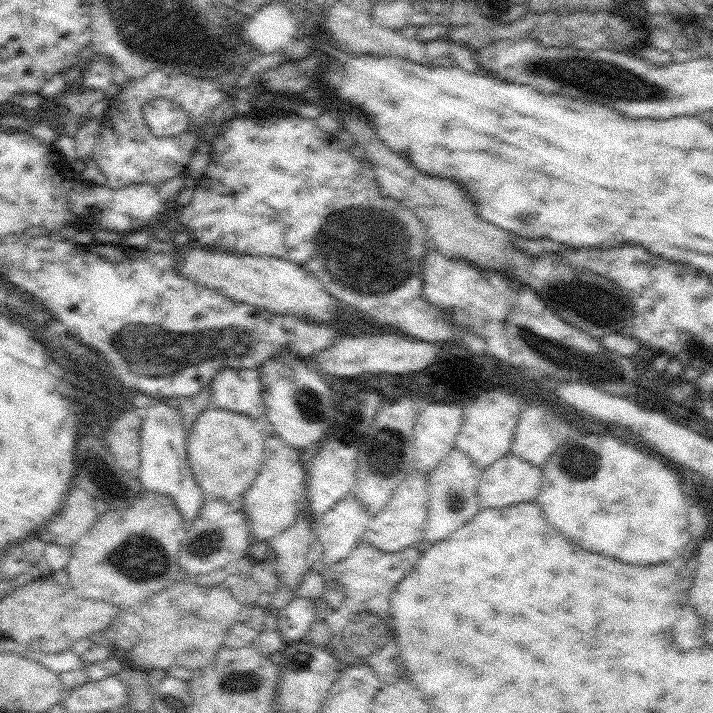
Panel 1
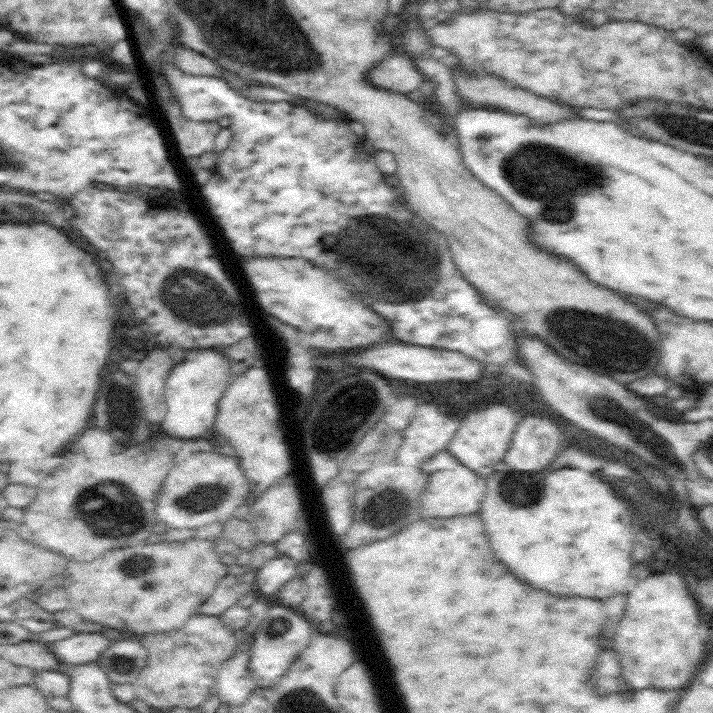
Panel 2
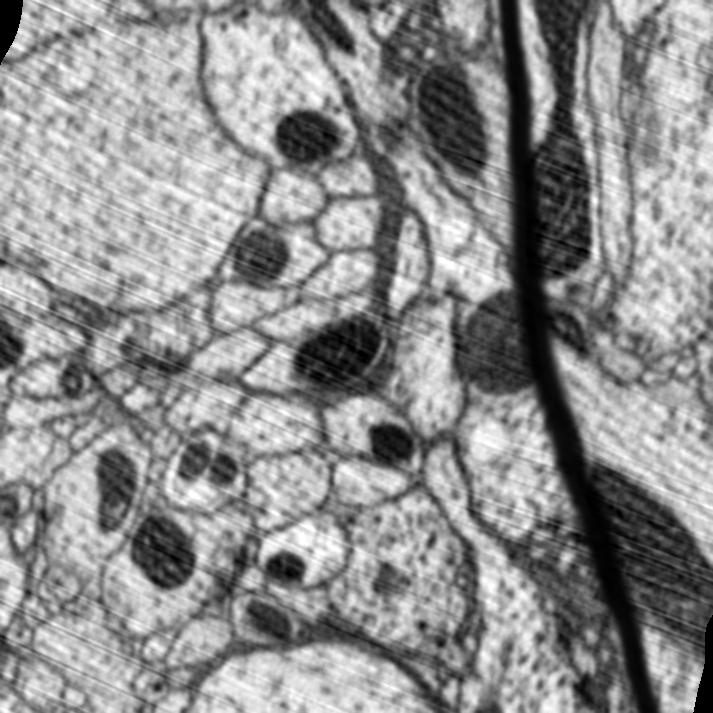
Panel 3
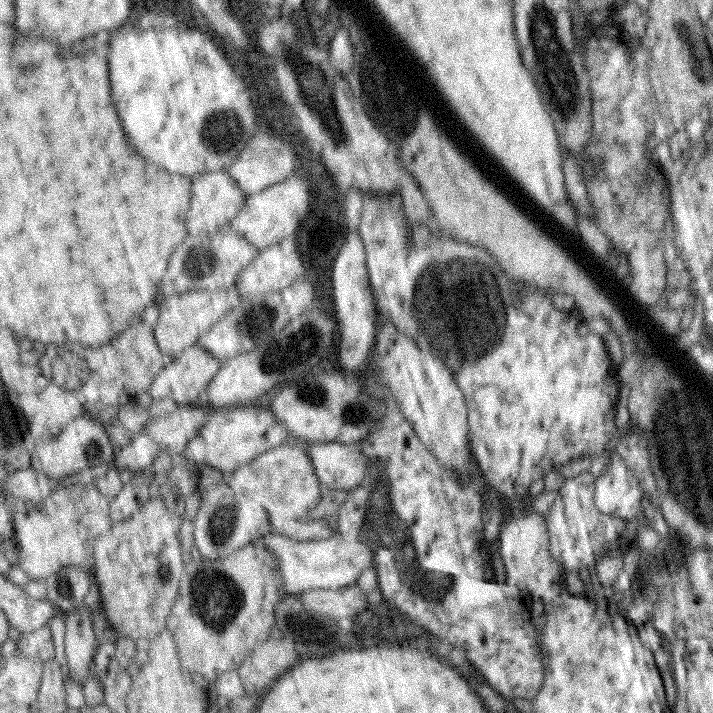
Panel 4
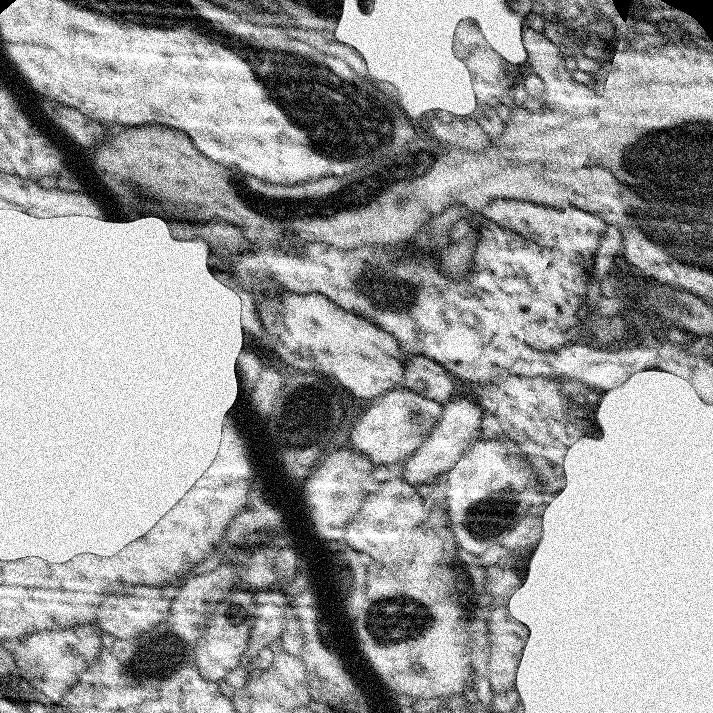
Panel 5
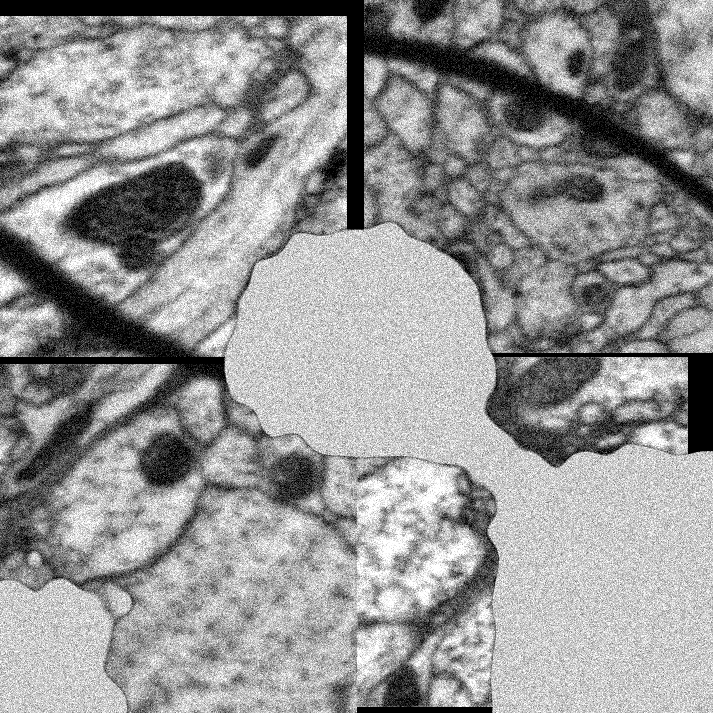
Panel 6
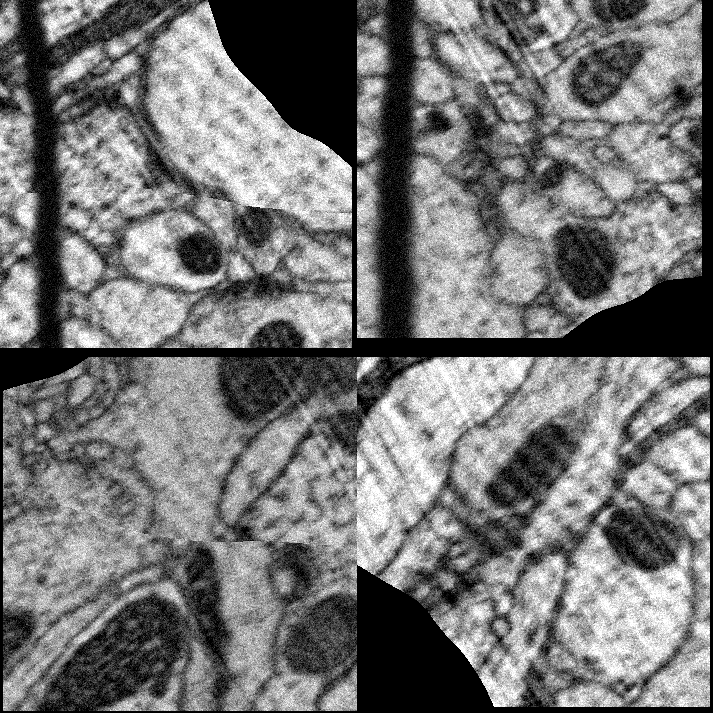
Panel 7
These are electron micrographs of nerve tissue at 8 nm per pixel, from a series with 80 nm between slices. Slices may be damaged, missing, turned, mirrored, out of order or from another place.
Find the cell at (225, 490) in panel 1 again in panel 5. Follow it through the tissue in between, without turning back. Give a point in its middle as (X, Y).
(386, 530)

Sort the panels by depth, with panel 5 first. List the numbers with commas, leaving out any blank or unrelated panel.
5, 7, 3, 6, 2, 4, 1

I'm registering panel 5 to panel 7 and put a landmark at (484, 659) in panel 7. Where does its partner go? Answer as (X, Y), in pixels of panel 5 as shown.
(15, 177)

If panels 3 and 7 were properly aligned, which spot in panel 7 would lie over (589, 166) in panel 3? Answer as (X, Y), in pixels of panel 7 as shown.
(66, 663)

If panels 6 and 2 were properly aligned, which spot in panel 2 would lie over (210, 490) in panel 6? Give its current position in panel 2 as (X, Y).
(474, 510)

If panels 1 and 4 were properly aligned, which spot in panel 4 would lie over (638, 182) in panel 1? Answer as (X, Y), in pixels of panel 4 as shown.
(443, 73)

